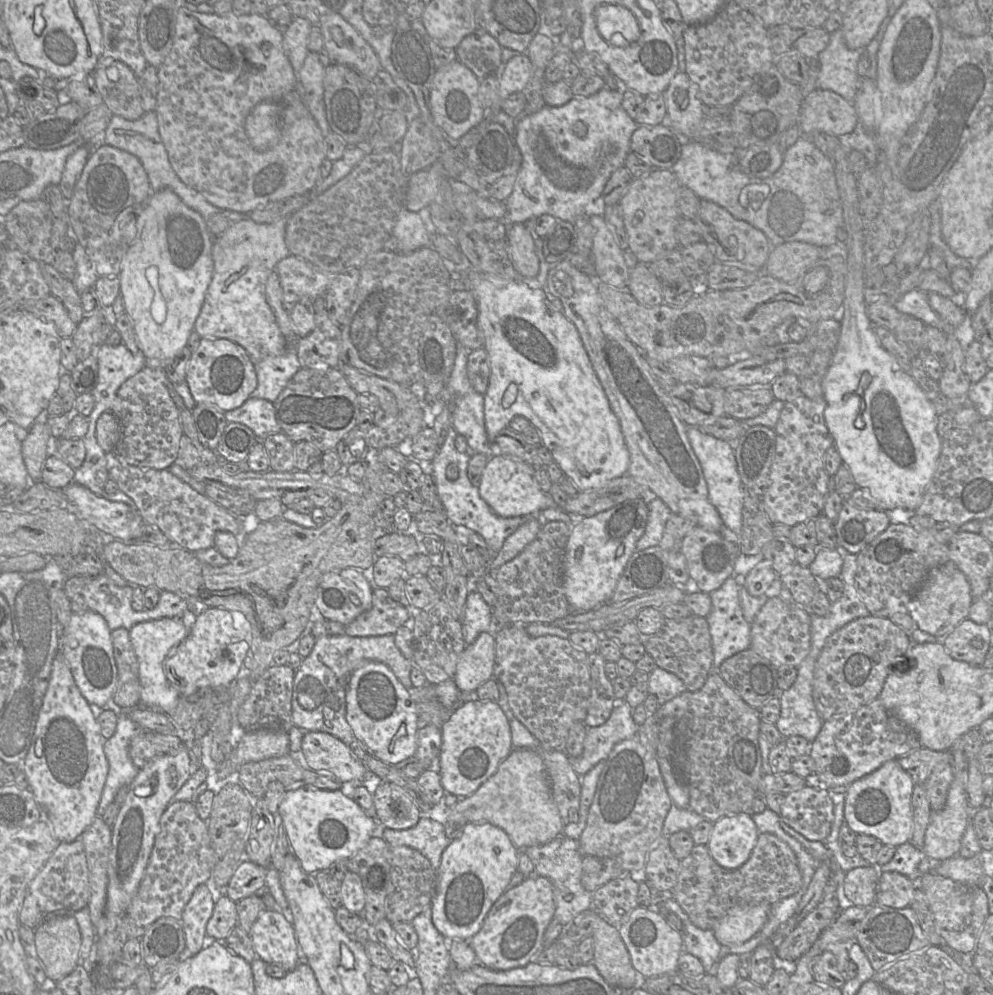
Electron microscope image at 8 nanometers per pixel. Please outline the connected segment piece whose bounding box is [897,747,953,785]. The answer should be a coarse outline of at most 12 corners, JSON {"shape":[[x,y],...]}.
{"shape":[[921,747],[897,759],[914,785],[935,766],[953,762],[950,751]]}

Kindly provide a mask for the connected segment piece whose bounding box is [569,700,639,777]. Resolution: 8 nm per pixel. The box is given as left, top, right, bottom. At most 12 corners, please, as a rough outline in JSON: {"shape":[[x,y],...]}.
{"shape":[[625,700],[603,725],[587,727],[582,754],[569,757],[580,777],[607,760],[639,725]]}

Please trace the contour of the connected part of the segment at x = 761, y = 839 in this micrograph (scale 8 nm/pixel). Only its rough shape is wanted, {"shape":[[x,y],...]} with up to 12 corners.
{"shape":[[759,833],[749,859],[718,865],[707,845],[680,862],[671,896],[713,930],[732,907],[796,894],[793,850]]}

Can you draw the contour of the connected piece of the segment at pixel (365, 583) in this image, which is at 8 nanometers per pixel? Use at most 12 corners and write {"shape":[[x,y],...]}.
{"shape":[[370,570],[326,574],[315,605],[347,625],[372,607]]}

